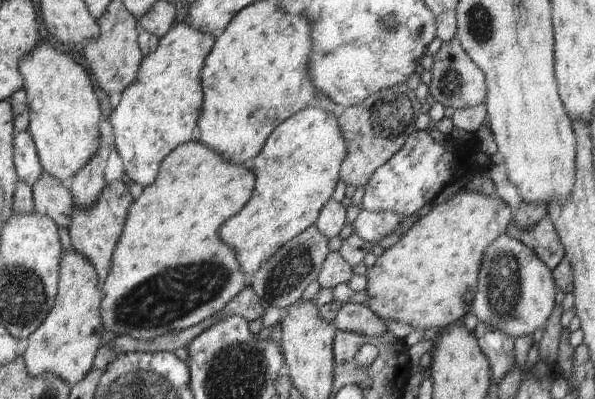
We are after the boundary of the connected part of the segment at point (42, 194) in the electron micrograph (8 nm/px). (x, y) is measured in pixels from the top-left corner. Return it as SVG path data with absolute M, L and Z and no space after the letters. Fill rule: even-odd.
M43 171L36 183L31 187L33 191L33 200L35 203L35 211L42 215L48 216L57 226L68 228L70 216L75 206L75 201L71 191L66 190L62 186L62 182L57 180L53 175Z

